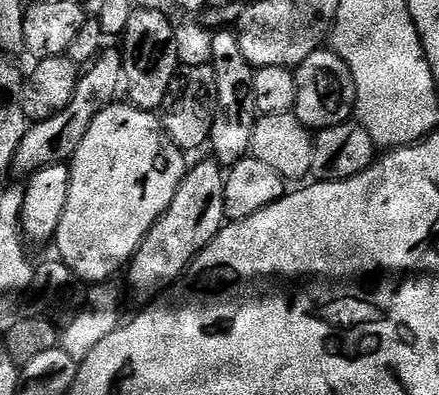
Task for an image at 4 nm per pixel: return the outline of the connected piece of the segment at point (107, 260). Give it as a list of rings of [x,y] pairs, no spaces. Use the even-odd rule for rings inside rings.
[[[111,102],[91,119],[84,137],[78,142],[69,160],[70,184],[68,201],[60,217],[52,243],[58,246],[61,266],[71,276],[87,279],[87,284],[98,285],[110,281],[133,259],[136,249],[152,229],[154,222],[168,209],[182,177],[188,170],[182,148],[166,135],[161,118],[153,111],[142,111],[129,102]]]

